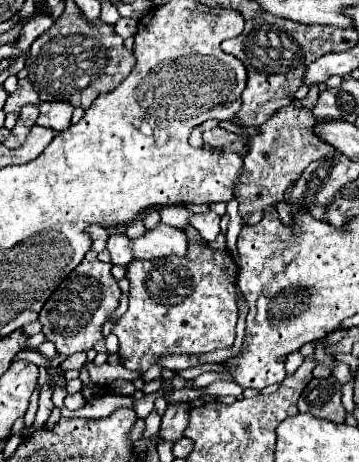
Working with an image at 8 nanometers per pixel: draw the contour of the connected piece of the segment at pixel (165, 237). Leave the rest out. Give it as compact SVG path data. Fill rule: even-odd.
M158 224L154 230L146 230L142 238L132 240L132 250L138 260L152 260L162 256L186 256L188 238L180 228Z

